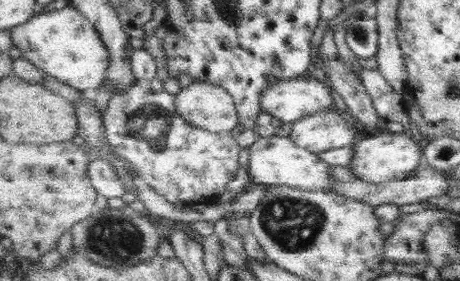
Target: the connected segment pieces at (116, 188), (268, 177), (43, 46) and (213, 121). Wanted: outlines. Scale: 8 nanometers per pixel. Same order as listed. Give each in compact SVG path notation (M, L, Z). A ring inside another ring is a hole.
M93 157L90 162L91 183L97 193L106 199L115 197L121 199L121 196L128 192L116 170L117 168L113 164L101 158Z
M271 136L269 138L259 137L249 148L248 163L250 182L255 184L271 186L289 186L309 191L324 191L332 193L332 185L335 178L331 168L333 165L322 160L317 154L294 144L289 137Z
M74 6L63 9L41 11L29 22L11 30L13 46L21 51L21 57L33 61L44 75L51 74L65 84L85 93L93 93L103 86L107 70L111 66L111 53L103 43L95 25Z
M194 80L177 94L175 105L182 118L208 132L233 132L240 126L234 96L211 82Z

